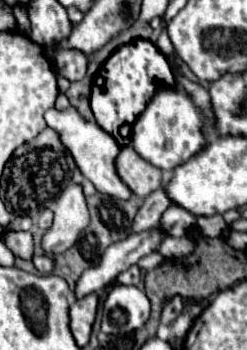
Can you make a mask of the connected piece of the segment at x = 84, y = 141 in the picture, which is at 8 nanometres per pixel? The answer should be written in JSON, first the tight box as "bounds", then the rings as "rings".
{"bounds":[45,105,131,199],"rings":[[[73,105],[67,107],[65,111],[59,111],[55,107],[49,109],[45,113],[45,123],[47,127],[59,133],[59,139],[69,149],[69,153],[73,155],[73,159],[77,163],[77,169],[83,173],[85,179],[89,179],[95,185],[95,189],[99,193],[113,195],[113,197],[119,197],[119,199],[129,199],[131,191],[129,191],[129,187],[125,187],[125,183],[121,183],[121,177],[117,175],[117,171],[113,167],[113,159],[117,157],[119,145],[109,133],[105,133],[93,119],[91,121],[83,119]]]}

